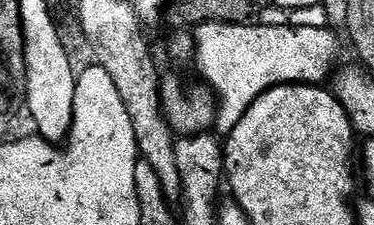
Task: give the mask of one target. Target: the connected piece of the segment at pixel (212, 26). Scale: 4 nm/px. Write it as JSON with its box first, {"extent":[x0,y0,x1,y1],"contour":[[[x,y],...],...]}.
{"extent":[195,18,337,130],"contour":[[[216,18],[206,19],[206,24],[195,28],[195,64],[201,67],[201,76],[211,89],[217,102],[216,127],[228,130],[236,126],[239,118],[266,90],[274,84],[308,82],[318,86],[330,79],[337,60],[337,36],[328,27],[319,29],[294,28],[281,24],[227,24]]]}

